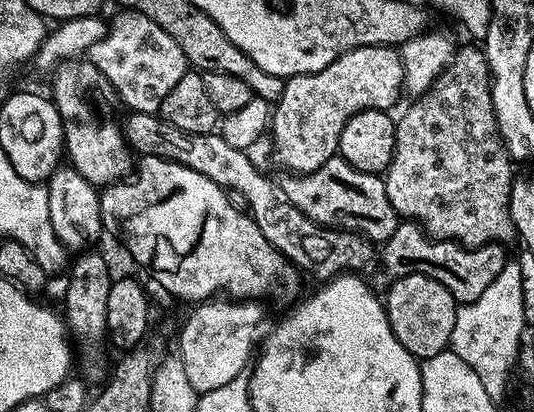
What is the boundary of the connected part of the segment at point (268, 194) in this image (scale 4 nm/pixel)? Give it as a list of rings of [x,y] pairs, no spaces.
[[[133,111],[125,114],[125,116],[122,119],[124,140],[137,156],[149,155],[159,159],[168,159],[172,163],[186,165],[186,169],[194,169],[194,173],[202,173],[202,177],[210,177],[210,181],[214,181],[219,187],[238,189],[238,193],[242,193],[252,219],[258,225],[258,229],[262,229],[262,237],[266,237],[266,241],[270,241],[270,245],[274,245],[274,249],[281,251],[284,258],[295,264],[297,268],[303,269],[305,272],[307,272],[306,270],[312,271],[313,277],[320,279],[319,281],[335,279],[337,275],[345,273],[359,272],[361,270],[359,267],[371,257],[372,250],[374,250],[373,244],[363,235],[358,235],[354,231],[341,231],[334,227],[323,227],[321,223],[316,223],[310,217],[306,217],[306,213],[302,213],[290,201],[290,197],[286,197],[286,193],[280,187],[279,182],[273,181],[271,183],[270,180],[264,179],[263,173],[248,160],[248,157],[250,157],[248,151],[234,149],[234,145],[229,145],[216,131],[186,133],[161,119],[159,114],[151,115],[141,111]]]

